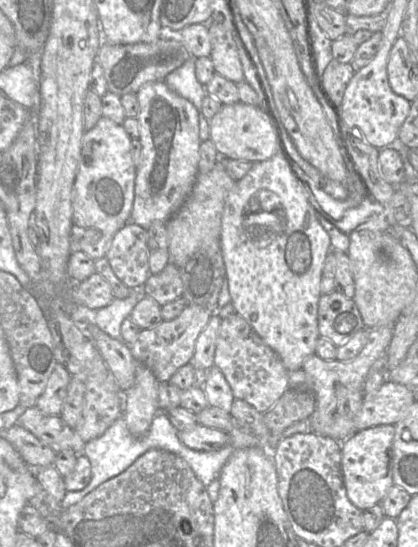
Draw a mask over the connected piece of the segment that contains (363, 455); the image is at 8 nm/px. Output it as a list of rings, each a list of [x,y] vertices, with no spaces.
[[[393,425],[363,429],[341,443],[341,466],[346,493],[350,502],[364,511],[383,500],[394,486],[390,451],[394,439]]]

